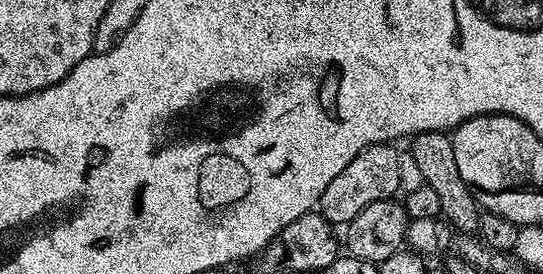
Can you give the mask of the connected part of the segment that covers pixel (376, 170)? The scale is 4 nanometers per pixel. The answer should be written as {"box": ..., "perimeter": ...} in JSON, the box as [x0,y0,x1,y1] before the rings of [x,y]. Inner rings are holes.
{"box":[317,142,400,223],"perimeter":[[[385,142],[364,148],[364,152],[360,152],[360,156],[356,156],[356,160],[352,160],[352,164],[348,164],[348,168],[344,168],[344,172],[340,172],[340,176],[336,176],[336,180],[322,190],[317,209],[330,223],[351,222],[360,211],[368,208],[368,204],[394,198],[399,193],[400,160],[399,151],[394,148]]]}

